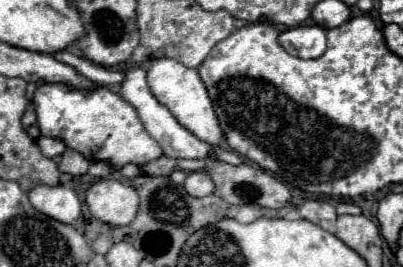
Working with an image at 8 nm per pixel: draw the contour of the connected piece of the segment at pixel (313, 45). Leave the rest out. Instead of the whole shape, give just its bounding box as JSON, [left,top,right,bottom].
[279,25,327,59]

